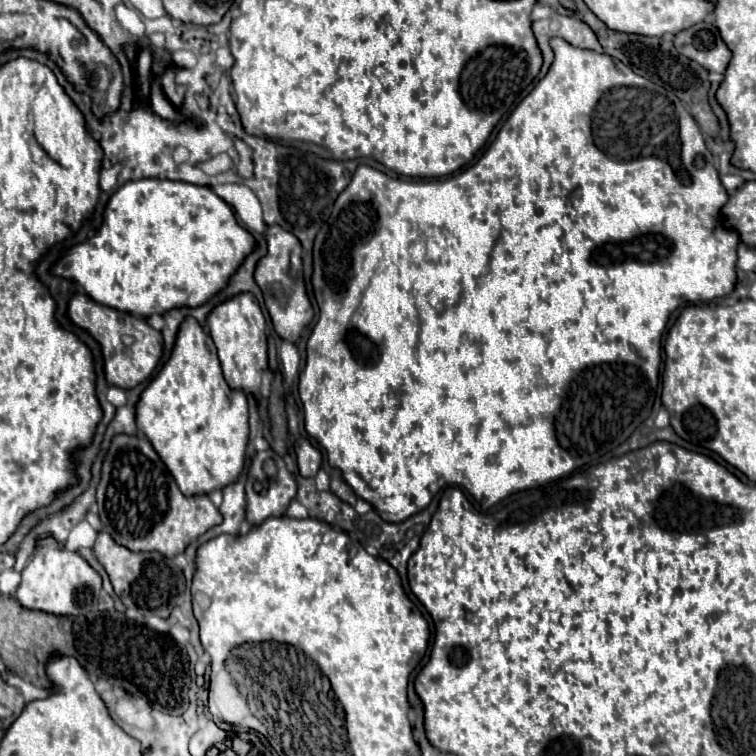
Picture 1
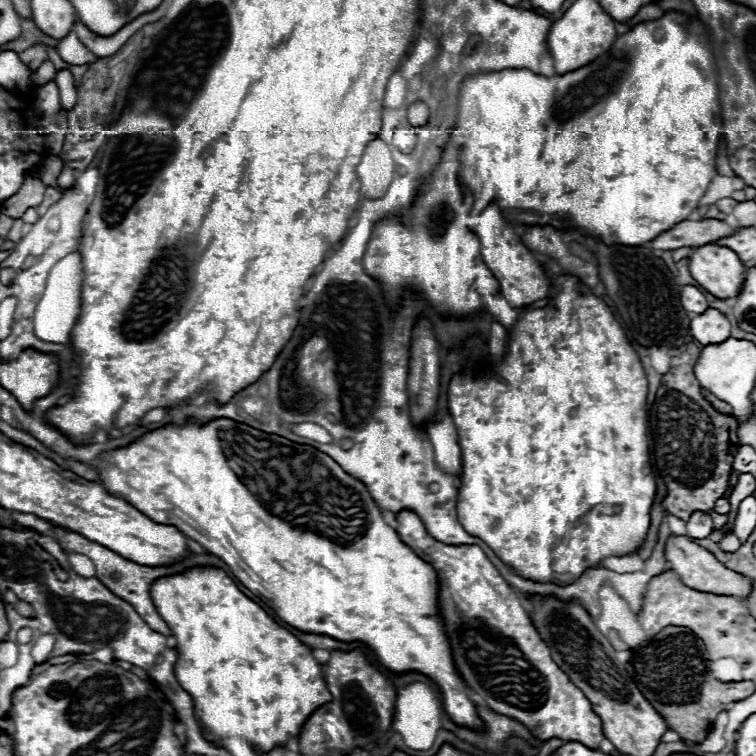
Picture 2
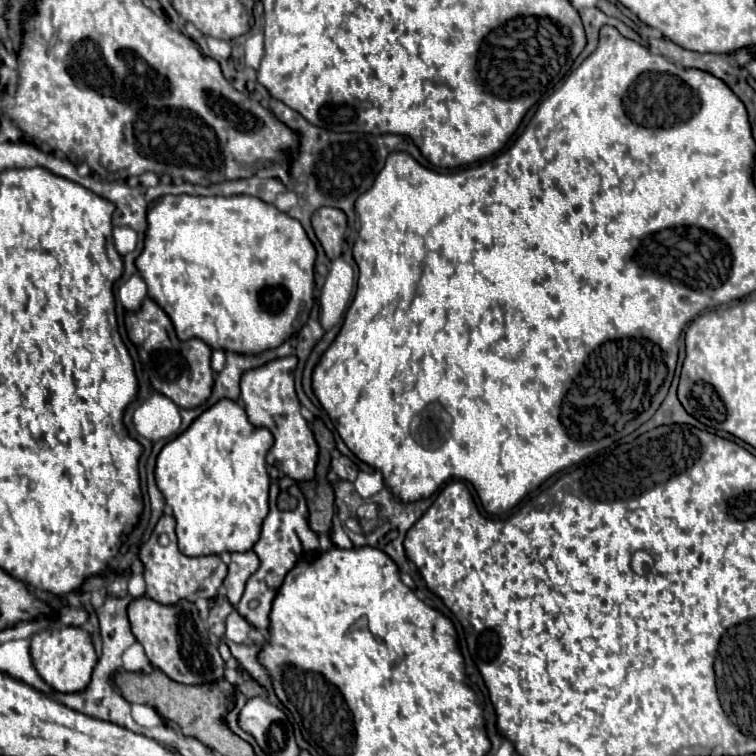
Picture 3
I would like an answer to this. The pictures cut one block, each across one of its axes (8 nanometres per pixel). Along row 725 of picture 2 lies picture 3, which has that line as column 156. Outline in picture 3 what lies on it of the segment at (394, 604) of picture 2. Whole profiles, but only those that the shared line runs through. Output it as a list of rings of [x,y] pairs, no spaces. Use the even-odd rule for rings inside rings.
[[[222,398],[204,410],[182,434],[170,440],[156,458],[156,484],[176,518],[176,536],[186,556],[206,556],[222,552],[246,552],[260,536],[260,524],[268,514],[268,472],[266,452],[272,446],[268,428],[252,426],[242,404]]]

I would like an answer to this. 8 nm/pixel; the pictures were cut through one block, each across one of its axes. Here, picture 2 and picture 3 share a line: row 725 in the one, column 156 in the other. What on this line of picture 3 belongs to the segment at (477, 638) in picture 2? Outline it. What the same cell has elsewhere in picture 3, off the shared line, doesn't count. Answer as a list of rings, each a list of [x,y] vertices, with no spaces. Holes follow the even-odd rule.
[[[164,514],[154,526],[146,544],[140,546],[138,558],[144,564],[144,580],[146,580],[146,596],[160,604],[174,604],[180,598],[194,602],[198,596],[212,598],[218,594],[222,580],[226,578],[226,564],[218,554],[210,556],[184,556],[178,548],[178,540],[174,534],[174,518]]]

